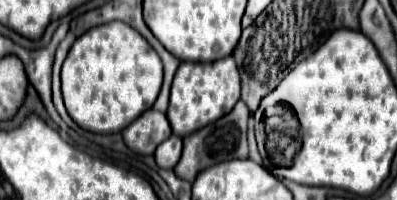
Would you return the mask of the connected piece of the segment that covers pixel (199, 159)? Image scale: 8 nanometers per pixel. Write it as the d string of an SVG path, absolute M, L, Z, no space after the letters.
M237 102L237 106L223 118L219 118L217 122L205 126L203 130L197 130L189 136L183 138L183 156L181 162L175 166L175 174L181 180L193 182L197 178L197 174L209 166L215 166L219 162L225 160L233 160L233 158L247 158L249 148L247 148L247 122L249 122L249 108L245 102Z

